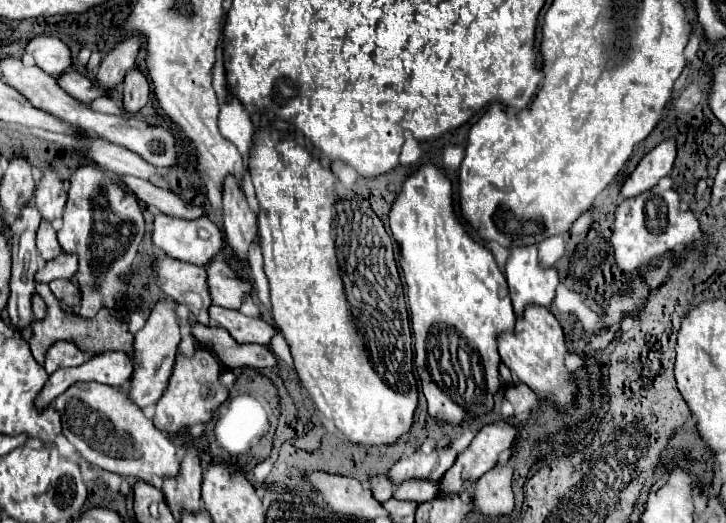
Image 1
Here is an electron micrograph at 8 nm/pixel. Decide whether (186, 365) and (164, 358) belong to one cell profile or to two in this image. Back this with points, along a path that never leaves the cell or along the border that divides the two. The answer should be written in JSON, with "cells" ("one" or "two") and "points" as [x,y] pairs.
{"cells":"two","points":[[152,409],[154,405],[157,405],[157,402],[163,397],[163,394],[167,391],[169,380],[174,370],[176,357],[178,355]]}

